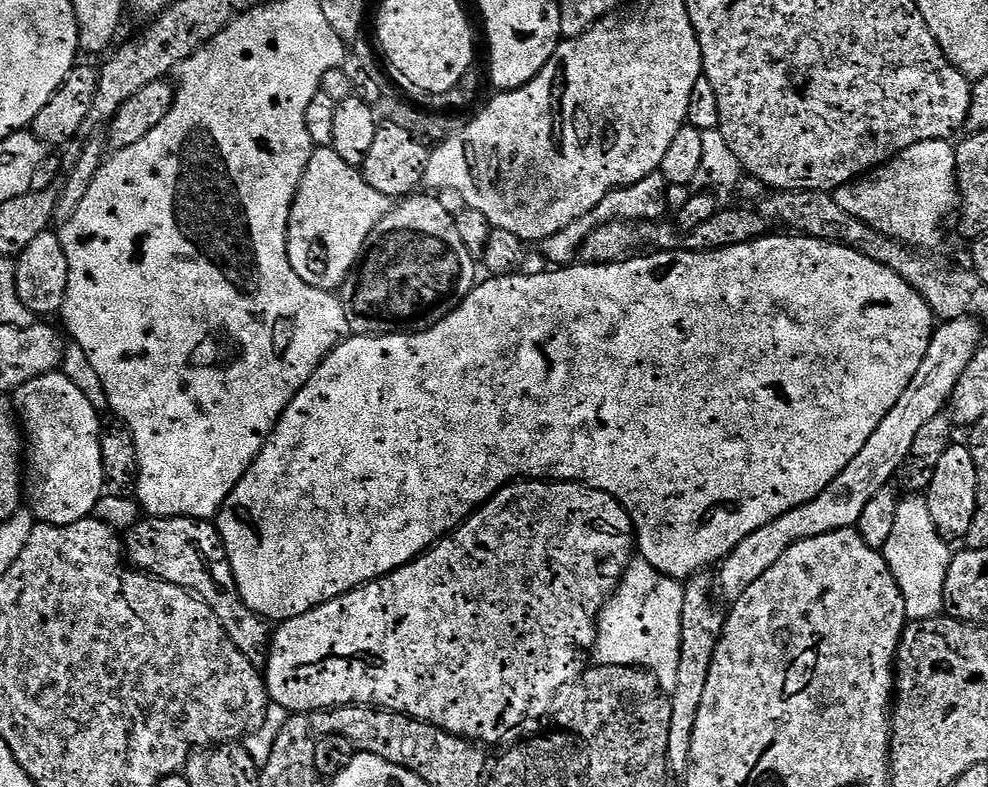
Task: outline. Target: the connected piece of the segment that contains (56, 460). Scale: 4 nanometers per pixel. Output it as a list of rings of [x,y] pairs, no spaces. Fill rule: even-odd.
[[[60,370],[42,374],[15,389],[14,407],[26,441],[26,504],[33,517],[41,524],[58,526],[89,519],[106,492],[100,449],[101,413],[94,410],[90,398]]]

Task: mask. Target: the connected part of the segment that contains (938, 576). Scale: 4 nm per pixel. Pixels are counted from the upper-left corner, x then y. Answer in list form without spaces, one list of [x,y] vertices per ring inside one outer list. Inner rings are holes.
[[[920,494],[912,496],[901,505],[896,518],[895,532],[886,545],[886,559],[894,578],[908,604],[908,615],[913,621],[928,622],[939,617],[946,604],[949,591],[948,571],[952,566],[954,552],[944,542],[945,537],[928,517],[928,504]]]

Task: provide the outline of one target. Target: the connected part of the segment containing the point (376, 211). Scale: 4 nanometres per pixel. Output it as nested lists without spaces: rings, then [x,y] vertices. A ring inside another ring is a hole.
[[[320,146],[313,151],[310,162],[306,166],[306,174],[302,174],[302,182],[298,186],[296,191],[296,197],[292,203],[292,209],[290,210],[290,222],[288,223],[288,257],[290,258],[290,266],[298,274],[298,278],[302,278],[302,282],[306,282],[310,286],[314,286],[318,290],[326,290],[327,292],[336,292],[343,288],[345,280],[352,275],[356,263],[360,261],[360,254],[364,250],[364,243],[366,238],[370,234],[370,230],[374,230],[374,226],[378,226],[378,222],[382,218],[386,218],[386,214],[392,211],[394,204],[393,201],[386,194],[379,192],[364,181],[363,175],[359,171],[356,172],[351,163],[347,160],[343,160],[341,156],[332,149],[331,146]]]

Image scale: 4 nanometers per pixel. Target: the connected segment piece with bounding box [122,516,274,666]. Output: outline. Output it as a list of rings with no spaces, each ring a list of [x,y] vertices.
[[[189,516],[141,518],[134,527],[127,529],[122,543],[131,567],[147,572],[157,580],[165,580],[174,586],[185,588],[193,596],[205,600],[222,622],[234,646],[238,646],[238,650],[246,654],[248,661],[257,666],[267,665],[273,629],[269,621],[250,610],[250,606],[246,606],[240,596],[234,570],[230,566],[215,523],[192,520]]]

